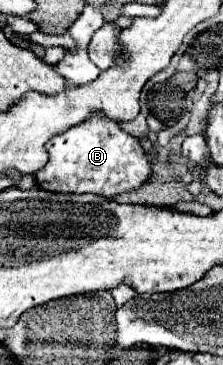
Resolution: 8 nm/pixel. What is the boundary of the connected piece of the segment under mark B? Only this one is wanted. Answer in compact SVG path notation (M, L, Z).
M93 114L89 120L65 130L63 134L47 142L49 162L35 176L37 186L47 192L85 194L93 192L105 198L131 192L151 180L151 162L145 158L145 150L139 140L121 130L113 120Z

